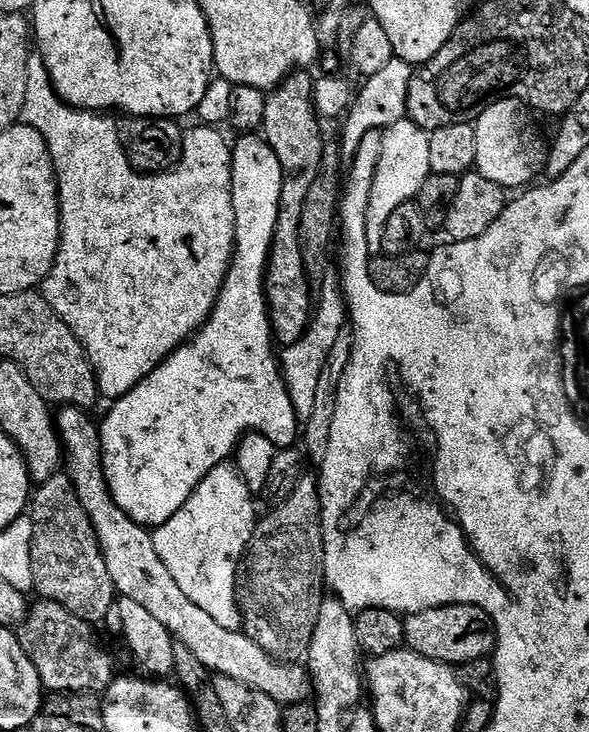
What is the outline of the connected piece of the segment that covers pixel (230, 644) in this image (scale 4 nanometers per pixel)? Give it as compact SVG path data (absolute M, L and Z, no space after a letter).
M61 407L54 416L56 433L60 436L62 460L66 465L67 476L72 479L78 500L93 523L94 533L117 593L138 602L151 616L158 618L175 643L189 648L190 654L195 654L202 661L202 666L208 668L209 673L244 683L254 690L268 694L281 706L309 703L314 693L312 675L307 667L296 662L287 664L274 659L244 631L226 630L226 626L214 622L214 618L210 618L206 610L198 610L198 606L194 606L194 602L190 602L190 598L182 594L178 582L174 582L170 570L166 570L166 562L162 562L162 558L158 558L158 550L154 550L152 532L134 522L134 518L127 516L118 506L118 502L114 502L104 473L100 424L88 416L91 415L85 409Z

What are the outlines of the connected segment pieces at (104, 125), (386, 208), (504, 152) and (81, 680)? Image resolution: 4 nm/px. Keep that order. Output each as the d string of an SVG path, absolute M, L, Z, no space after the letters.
M33 54L28 60L30 71L26 73L26 106L24 107L23 123L29 124L42 138L46 138L46 146L50 150L52 169L56 172L56 189L60 195L60 245L56 255L56 265L44 279L42 294L46 302L70 326L72 333L82 342L86 354L96 371L96 386L101 397L108 402L121 400L146 374L159 366L175 348L186 343L208 320L214 310L216 300L224 285L224 279L232 265L232 252L236 249L236 227L234 226L234 202L232 201L232 150L227 140L216 128L188 128L184 133L184 149L182 159L174 168L166 172L145 174L137 172L130 166L126 154L122 150L122 142L118 138L116 120L111 115L99 112L87 112L81 108L72 108L54 90L44 65L44 59Z
M413 119L399 120L383 129L381 160L374 174L373 189L364 219L362 240L369 255L381 255L382 236L385 233L387 219L399 206L411 203L420 194L422 184L431 176L430 134Z
M499 100L483 109L474 121L478 138L475 171L480 172L482 178L490 178L490 182L498 182L498 186L506 190L527 189L535 181L532 179L545 171L548 162L549 145L535 118L533 109L520 100Z
M39 599L29 607L28 614L20 622L16 633L19 645L30 658L30 662L33 662L45 691L52 694L58 692L102 694L107 691L115 679L116 670L93 630L95 629L91 623L78 618L55 601Z

